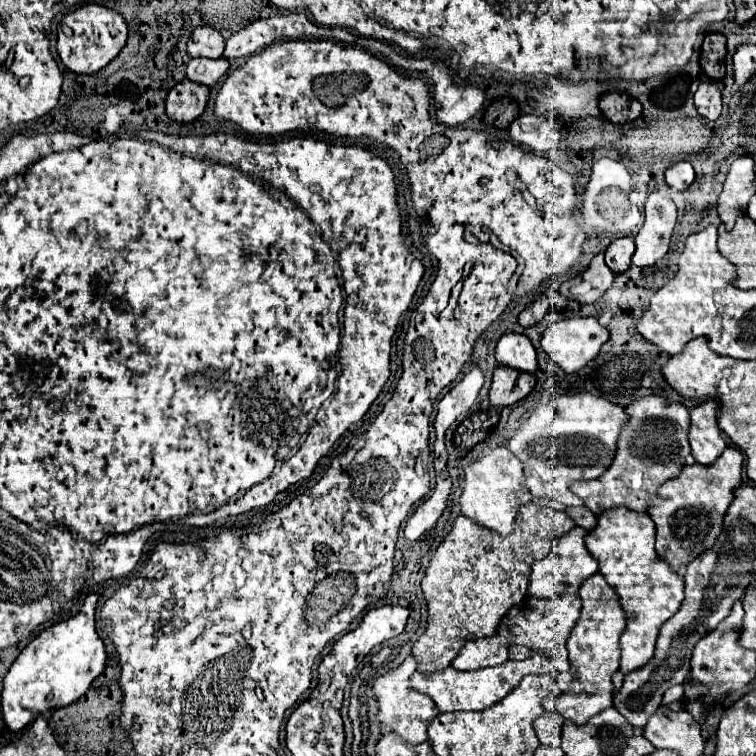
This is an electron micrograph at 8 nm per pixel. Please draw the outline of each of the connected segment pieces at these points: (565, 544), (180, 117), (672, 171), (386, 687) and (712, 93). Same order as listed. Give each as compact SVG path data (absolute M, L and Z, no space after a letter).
M573 527L569 533L557 539L557 545L551 547L551 553L535 561L529 575L529 587L527 595L537 599L557 599L557 595L573 595L579 591L581 583L597 573L597 561L591 557L591 553L585 547L585 535L587 531L583 527Z
M183 79L177 83L167 97L167 115L179 123L195 121L209 101L209 87Z
M687 161L675 163L675 165L671 165L671 167L665 171L665 181L667 181L667 185L671 185L671 187L675 187L675 189L679 189L679 191L687 189L687 187L693 183L693 179L695 179L695 171L693 171L691 163L687 163Z
M407 657L397 669L385 673L383 677L377 677L373 683L373 693L379 709L377 719L381 723L381 729L393 731L409 745L419 745L427 741L427 727L433 721L433 717L439 713L435 703L427 695L421 695L411 687L407 687L407 679L415 673L415 669L417 669L417 661L413 657Z
M713 81L701 83L699 89L693 95L693 101L697 111L705 117L715 121L721 115L721 91Z

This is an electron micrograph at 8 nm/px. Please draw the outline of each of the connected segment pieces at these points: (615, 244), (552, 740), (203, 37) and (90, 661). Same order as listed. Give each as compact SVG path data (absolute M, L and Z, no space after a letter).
M621 237L611 241L605 251L605 263L613 269L613 273L623 273L631 265L631 257L635 253L635 241L631 237Z
M543 713L535 721L535 733L539 743L559 747L561 745L561 725L563 725L563 719L557 717L557 713Z
M195 27L187 43L187 53L191 57L209 57L219 59L223 55L225 41L221 33L213 27Z
M91 593L75 617L43 629L11 665L1 693L3 719L11 731L25 729L45 711L75 703L103 673L107 665L107 653L101 637L95 631L97 599L99 595Z

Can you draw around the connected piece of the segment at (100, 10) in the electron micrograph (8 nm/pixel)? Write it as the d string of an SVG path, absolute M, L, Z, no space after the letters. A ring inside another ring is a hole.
M87 3L83 7L67 13L61 23L71 27L73 35L65 37L61 33L59 41L57 41L57 51L59 51L61 61L73 73L85 73L85 75L97 73L99 69L103 69L109 61L113 61L119 55L119 51L125 47L125 41L127 41L125 19L117 11L97 5L97 3Z

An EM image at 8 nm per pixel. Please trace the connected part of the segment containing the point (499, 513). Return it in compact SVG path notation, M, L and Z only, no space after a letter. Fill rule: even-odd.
M507 447L493 449L489 455L465 467L465 485L459 501L461 515L473 519L477 525L489 531L509 535L513 531L513 521L521 503L531 499L531 493L523 487L523 479L523 463Z

